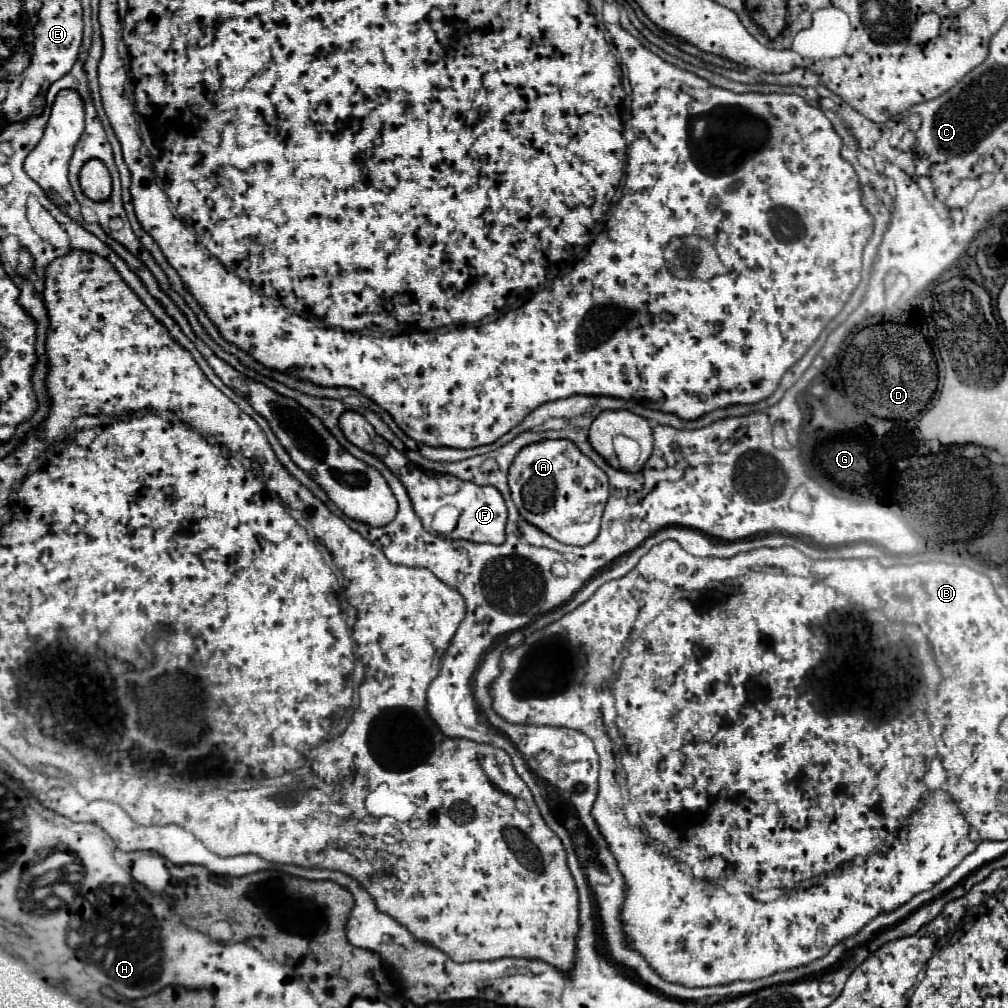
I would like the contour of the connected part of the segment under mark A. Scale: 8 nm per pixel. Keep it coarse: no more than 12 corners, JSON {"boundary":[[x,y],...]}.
{"boundary":[[572,441],[526,445],[520,515],[568,545],[596,539],[608,477]]}

